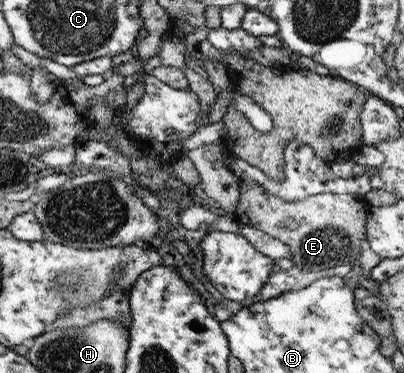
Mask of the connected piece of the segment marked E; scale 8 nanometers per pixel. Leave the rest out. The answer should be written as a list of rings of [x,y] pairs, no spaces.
[[[245,181],[233,214],[239,226],[258,228],[287,244],[296,268],[322,273],[341,264],[357,264],[361,240],[367,235],[367,209],[363,197],[355,194],[323,193],[303,200],[283,200],[265,193],[258,183]]]

